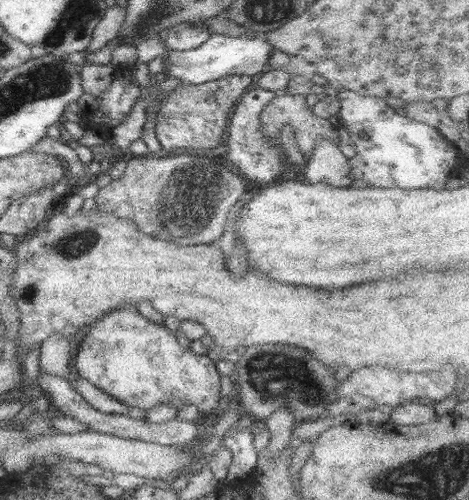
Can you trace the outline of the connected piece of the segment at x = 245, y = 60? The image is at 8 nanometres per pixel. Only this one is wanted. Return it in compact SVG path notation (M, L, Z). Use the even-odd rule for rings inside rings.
M212 34L209 39L197 47L197 49L189 49L187 51L171 50L167 53L167 61L165 62L166 74L181 79L185 84L200 84L213 81L227 75L250 75L257 77L266 69L269 61L269 55L273 51L273 44L267 42L267 38L263 34L255 36L239 36L231 37L225 34Z

